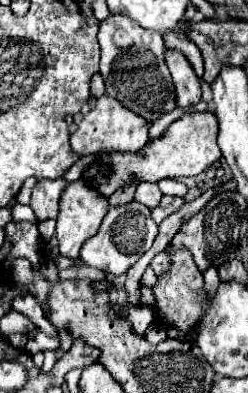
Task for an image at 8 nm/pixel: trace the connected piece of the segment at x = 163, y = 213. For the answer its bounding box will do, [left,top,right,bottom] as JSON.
[152,195,184,223]

